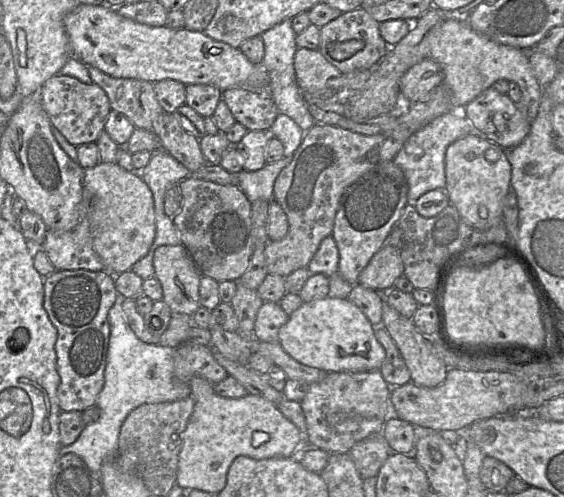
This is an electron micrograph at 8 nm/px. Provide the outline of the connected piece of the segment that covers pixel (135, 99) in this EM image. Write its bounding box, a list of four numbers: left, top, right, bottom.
[87,65,164,132]

